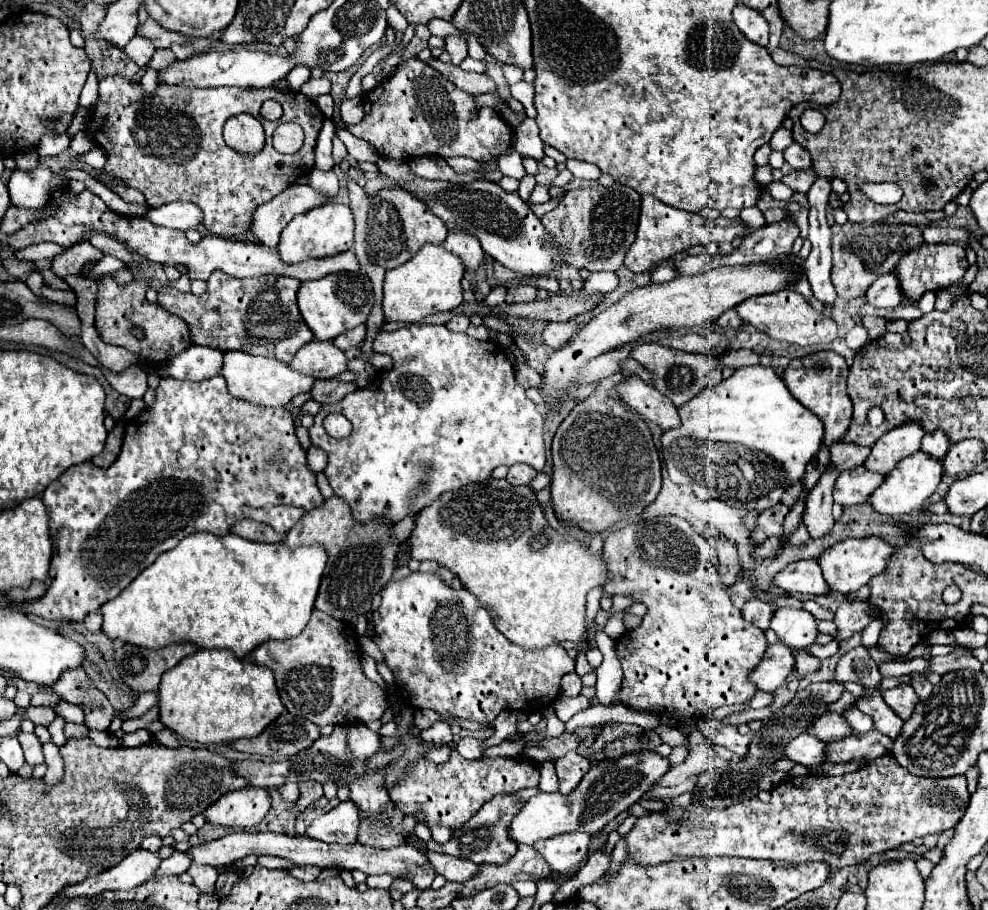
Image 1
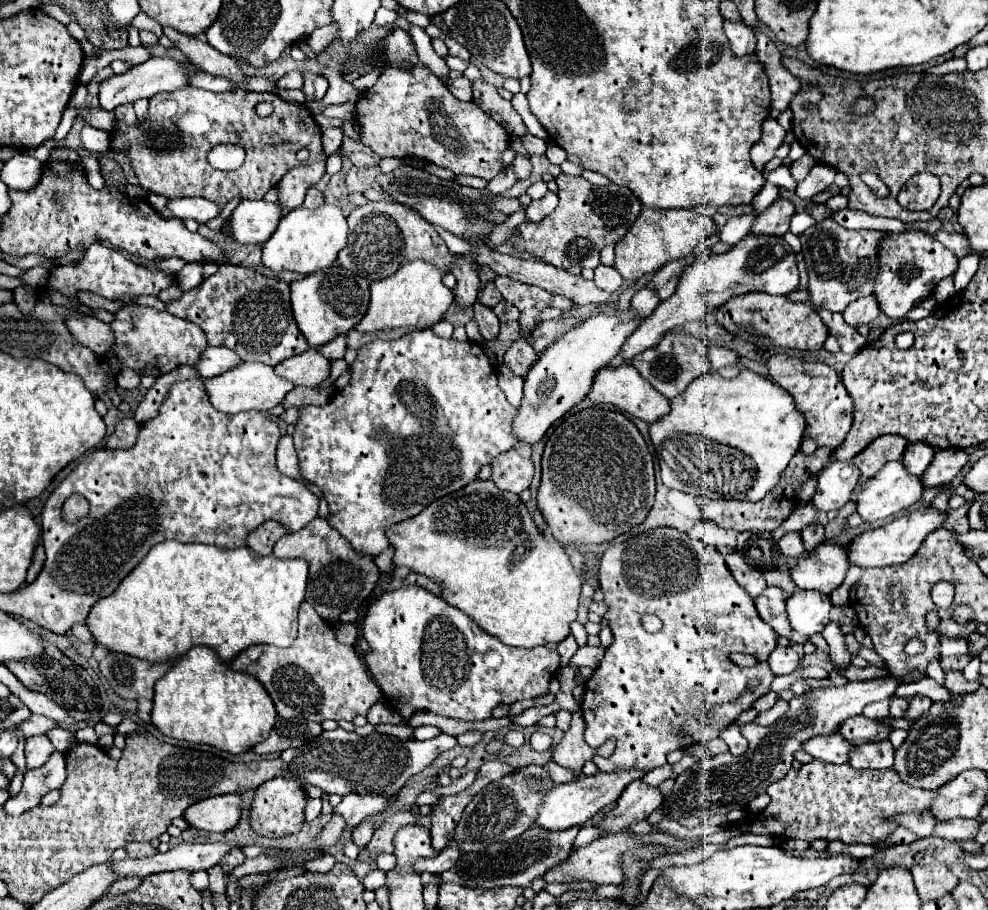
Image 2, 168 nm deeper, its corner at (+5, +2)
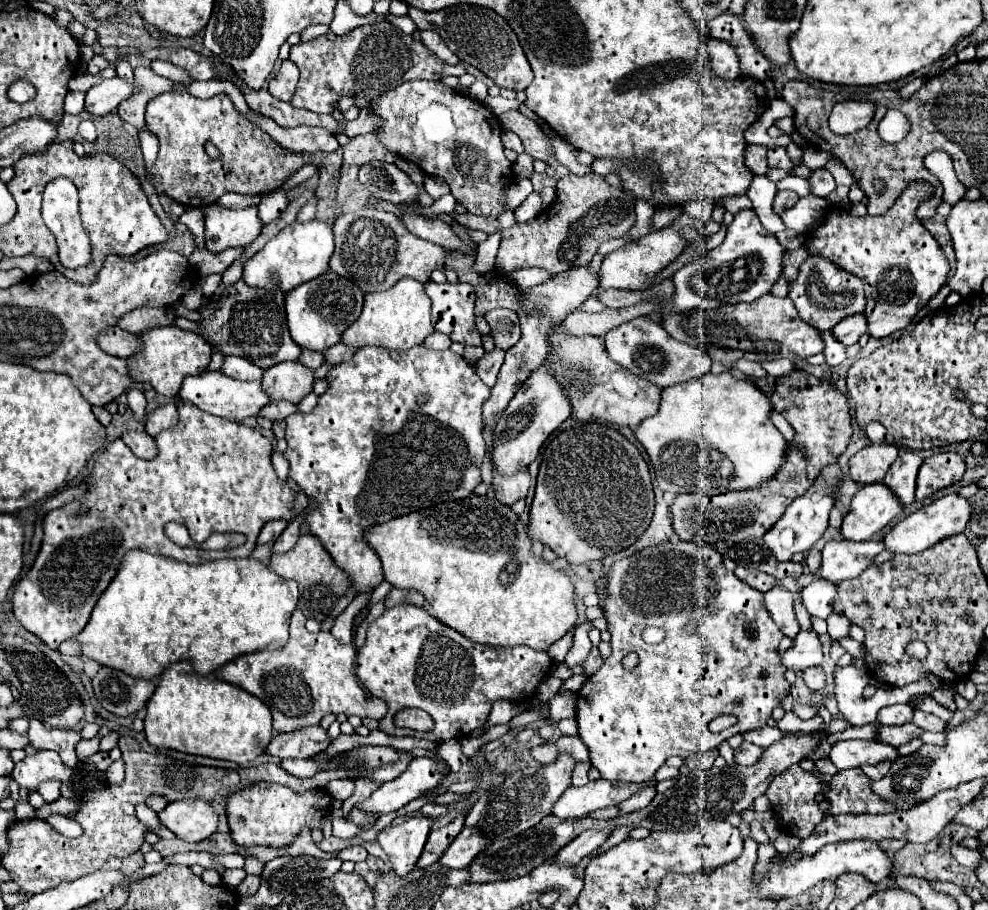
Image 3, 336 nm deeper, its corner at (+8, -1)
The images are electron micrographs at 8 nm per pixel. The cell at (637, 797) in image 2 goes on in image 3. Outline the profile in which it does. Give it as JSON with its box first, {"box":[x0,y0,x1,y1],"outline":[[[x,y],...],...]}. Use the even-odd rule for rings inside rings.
{"box":[554,830,610,864],"outline":[[[586,830],[580,836],[576,836],[558,856],[554,856],[554,864],[578,864],[584,856],[592,854],[602,842],[610,836],[610,832],[600,832],[600,830]]]}

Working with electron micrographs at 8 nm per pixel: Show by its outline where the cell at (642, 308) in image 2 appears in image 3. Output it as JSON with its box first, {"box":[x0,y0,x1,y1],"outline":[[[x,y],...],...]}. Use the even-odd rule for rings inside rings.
{"box":[604,316,712,388],"outline":[[[644,316],[634,318],[626,324],[620,324],[618,328],[612,328],[604,338],[606,338],[606,350],[614,362],[630,370],[632,374],[642,376],[644,380],[650,380],[658,388],[666,388],[680,382],[690,382],[710,372],[712,360],[708,354],[704,354],[702,350],[690,344],[682,344],[674,340],[672,336],[668,336],[668,332],[664,332],[660,324]]]}

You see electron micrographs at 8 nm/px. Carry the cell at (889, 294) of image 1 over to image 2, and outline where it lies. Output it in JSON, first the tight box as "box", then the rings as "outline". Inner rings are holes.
{"box":[843,297,881,327],"outline":[[[859,297],[857,301],[853,301],[853,305],[847,305],[847,309],[843,311],[843,319],[855,327],[859,323],[871,323],[879,313],[881,309],[875,297]]]}

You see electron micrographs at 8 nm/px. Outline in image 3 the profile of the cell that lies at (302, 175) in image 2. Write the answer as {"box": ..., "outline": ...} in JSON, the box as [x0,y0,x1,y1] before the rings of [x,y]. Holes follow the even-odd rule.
{"box":[258,192,288,224],"outline":[[[272,192],[270,196],[266,196],[258,206],[262,224],[270,224],[272,220],[276,220],[286,206],[288,206],[288,192]]]}

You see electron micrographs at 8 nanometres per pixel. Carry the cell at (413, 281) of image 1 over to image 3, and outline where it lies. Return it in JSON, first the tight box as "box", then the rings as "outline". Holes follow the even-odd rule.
{"box":[342,278,434,350],"outline":[[[404,278],[394,284],[390,290],[378,294],[366,294],[364,310],[360,318],[346,328],[342,334],[342,342],[350,348],[364,346],[382,346],[386,350],[410,350],[414,344],[422,344],[426,336],[434,332],[430,322],[430,298],[424,292],[424,284],[412,278]]]}

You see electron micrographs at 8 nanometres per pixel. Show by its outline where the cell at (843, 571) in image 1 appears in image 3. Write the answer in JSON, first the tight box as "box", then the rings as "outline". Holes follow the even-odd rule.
{"box":[884,492,972,554],"outline":[[[952,492],[952,494],[946,494],[938,500],[934,500],[932,504],[928,506],[922,506],[918,512],[910,514],[908,518],[900,520],[886,536],[884,536],[884,544],[886,544],[886,550],[890,552],[896,552],[896,554],[916,554],[916,552],[922,552],[922,550],[928,550],[930,546],[938,544],[940,540],[946,540],[950,536],[956,536],[956,534],[962,534],[968,526],[968,520],[970,520],[970,512],[972,512],[972,506],[970,506],[970,500]]]}

